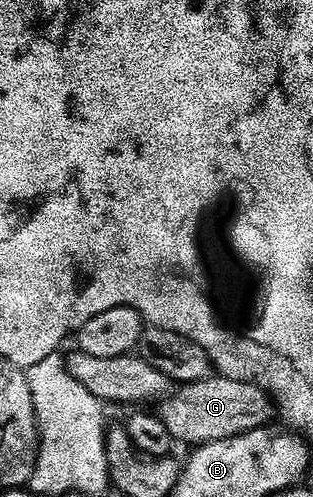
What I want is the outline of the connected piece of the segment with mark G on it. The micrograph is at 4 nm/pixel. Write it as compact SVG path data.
M219 375L206 381L195 381L193 385L181 384L159 402L158 409L159 419L166 423L166 431L170 431L173 442L185 441L191 447L234 439L255 429L263 429L272 415L274 417L274 401L266 391L257 385L235 382Z

